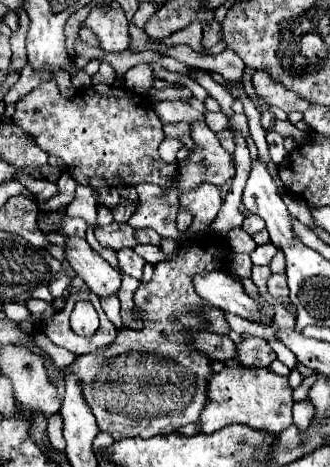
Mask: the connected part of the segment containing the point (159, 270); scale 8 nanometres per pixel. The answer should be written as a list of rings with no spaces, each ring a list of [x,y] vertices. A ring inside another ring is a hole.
[[[221,238],[219,246],[215,240],[201,240],[181,248],[181,256],[175,260],[155,264],[153,278],[135,290],[135,304],[145,310],[143,330],[119,330],[111,344],[75,358],[71,368],[81,380],[83,396],[91,406],[101,432],[109,432],[115,440],[129,436],[151,438],[199,418],[199,412],[207,402],[207,380],[213,370],[209,358],[185,344],[187,338],[183,336],[181,324],[175,324],[173,314],[187,312],[195,304],[205,306],[209,308],[209,314],[203,314],[203,318],[211,322],[209,330],[217,334],[225,334],[229,330],[223,314],[203,302],[191,284],[197,272],[217,268],[225,270],[223,250],[225,242]],[[215,258],[219,258],[219,264]]]

